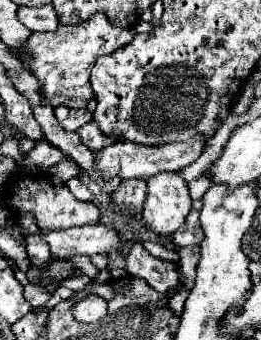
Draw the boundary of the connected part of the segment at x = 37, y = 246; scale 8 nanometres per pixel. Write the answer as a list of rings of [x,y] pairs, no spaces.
[[[39,233],[27,235],[25,241],[27,254],[35,267],[41,268],[50,262],[49,245],[41,239]]]

